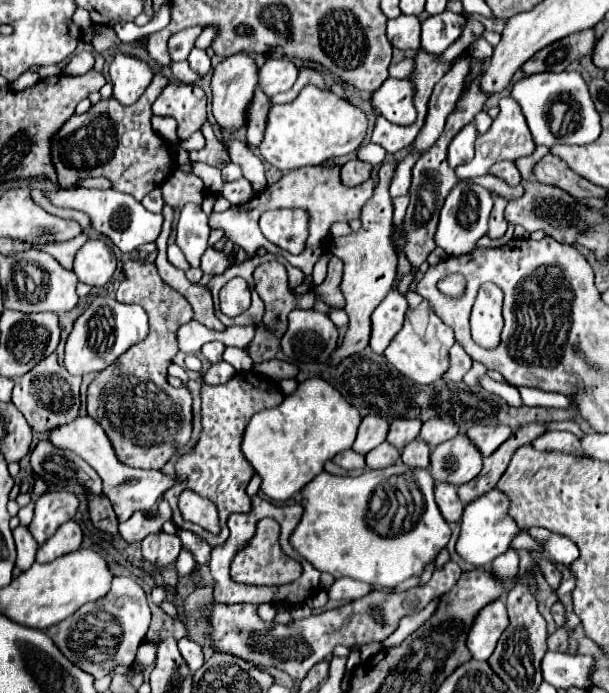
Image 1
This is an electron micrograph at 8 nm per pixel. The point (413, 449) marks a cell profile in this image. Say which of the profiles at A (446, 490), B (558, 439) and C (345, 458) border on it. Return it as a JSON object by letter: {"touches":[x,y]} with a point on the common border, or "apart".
{"A":"apart","B":"apart","C":"apart"}

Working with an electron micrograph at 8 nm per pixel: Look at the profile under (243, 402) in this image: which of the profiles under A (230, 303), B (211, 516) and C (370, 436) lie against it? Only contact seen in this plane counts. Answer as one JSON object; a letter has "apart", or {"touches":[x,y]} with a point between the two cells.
{"A":"apart","B":{"touches":[194,522]},"C":"apart"}

